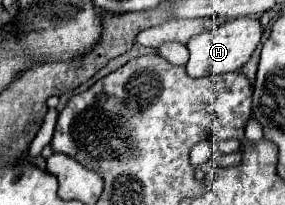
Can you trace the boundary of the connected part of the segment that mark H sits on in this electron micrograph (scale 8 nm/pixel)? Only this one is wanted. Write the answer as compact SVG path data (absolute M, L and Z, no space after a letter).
M238 17L234 21L228 21L226 25L220 25L216 29L210 29L206 33L200 33L188 41L190 61L186 65L190 77L206 77L214 73L230 73L244 67L244 63L250 59L254 49L258 47L262 37L260 21L254 17Z

